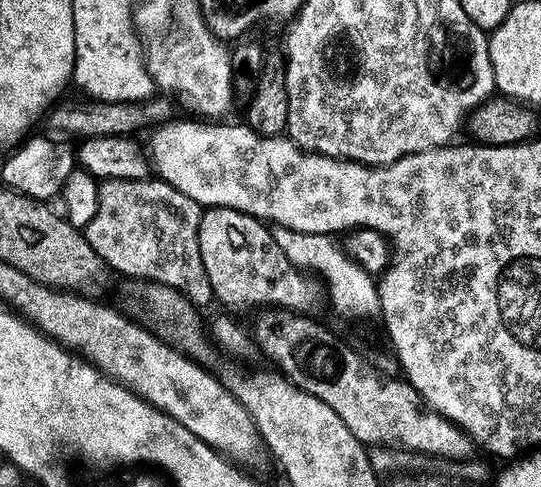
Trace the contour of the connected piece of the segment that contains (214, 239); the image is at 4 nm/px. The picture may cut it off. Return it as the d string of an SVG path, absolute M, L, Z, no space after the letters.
M209 208L200 218L200 249L206 274L210 274L213 297L217 301L221 300L228 308L237 308L240 312L256 308L255 310L283 310L295 314L308 314L319 302L320 296L322 300L321 281L292 265L290 258L286 258L282 246L278 246L273 229L262 220L234 209Z

